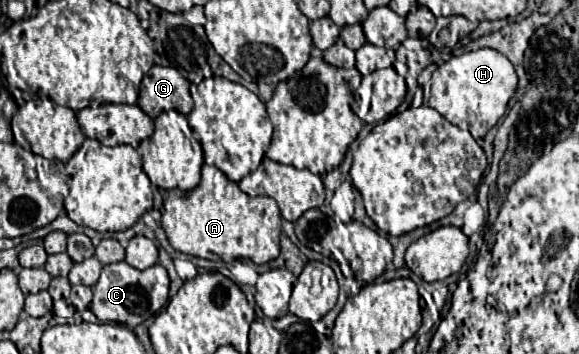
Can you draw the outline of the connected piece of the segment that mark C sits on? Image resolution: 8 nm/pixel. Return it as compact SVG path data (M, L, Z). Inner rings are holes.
M125 260L103 266L99 282L93 286L91 310L101 322L119 322L129 328L153 318L169 298L169 276L167 270L159 264L145 270L129 266Z

